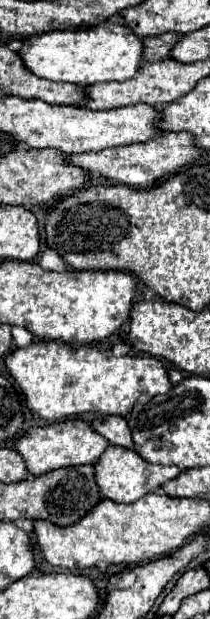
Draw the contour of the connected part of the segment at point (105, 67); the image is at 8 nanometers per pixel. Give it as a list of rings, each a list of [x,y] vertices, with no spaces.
[[[98,24],[78,30],[54,30],[46,34],[36,34],[30,42],[20,48],[24,66],[36,76],[54,82],[72,82],[80,86],[90,86],[98,82],[128,80],[132,78],[144,62],[144,44],[128,26],[124,24]]]

